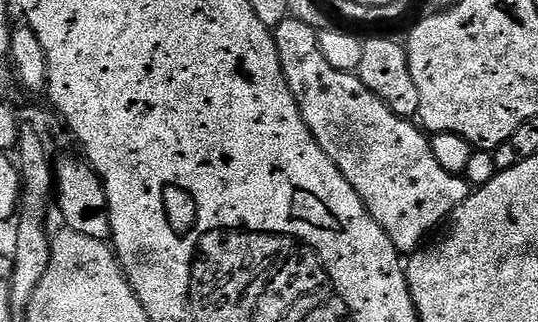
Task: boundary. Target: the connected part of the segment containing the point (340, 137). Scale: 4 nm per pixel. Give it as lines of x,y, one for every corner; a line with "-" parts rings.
287,19
272,32
284,79
288,79
308,131
352,183
399,254
413,254
442,220
443,224
466,202
472,189
465,176
444,171
432,155
430,137
413,120
397,117
364,87
357,73
336,71
320,51
319,30

